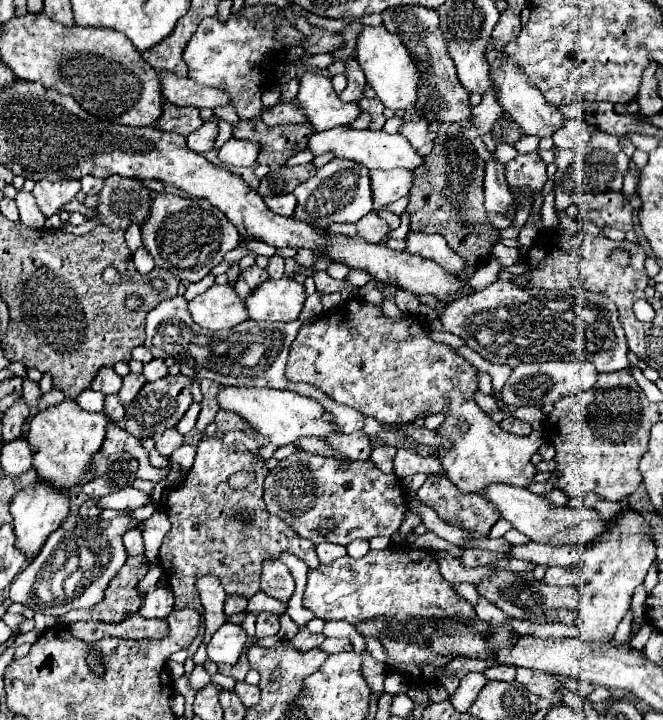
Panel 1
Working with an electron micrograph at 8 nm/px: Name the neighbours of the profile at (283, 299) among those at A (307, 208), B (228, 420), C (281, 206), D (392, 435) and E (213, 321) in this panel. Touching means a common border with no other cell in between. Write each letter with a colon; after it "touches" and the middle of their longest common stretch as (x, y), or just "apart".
A: apart
B: apart
C: apart
D: touches (273, 321)
E: touches (247, 309)

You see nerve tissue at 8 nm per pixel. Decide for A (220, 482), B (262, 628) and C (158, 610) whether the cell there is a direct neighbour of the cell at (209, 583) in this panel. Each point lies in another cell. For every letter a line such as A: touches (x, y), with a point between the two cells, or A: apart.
A: touches (215, 577)
B: apart
C: apart

